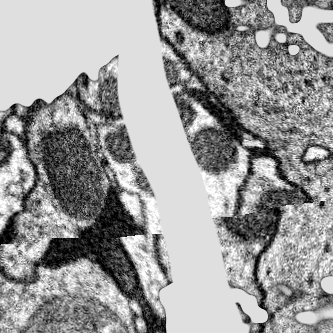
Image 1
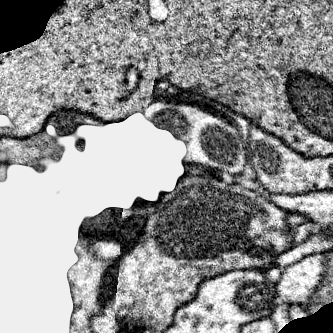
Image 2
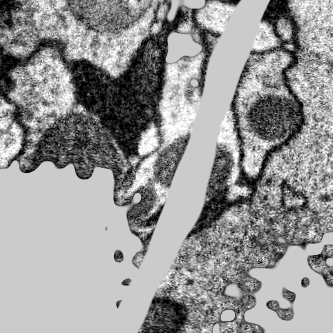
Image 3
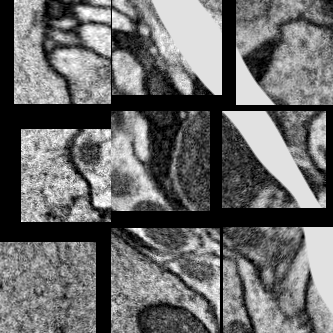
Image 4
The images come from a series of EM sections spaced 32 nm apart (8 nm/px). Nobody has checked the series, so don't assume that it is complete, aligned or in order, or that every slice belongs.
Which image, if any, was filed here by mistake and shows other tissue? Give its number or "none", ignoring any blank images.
none

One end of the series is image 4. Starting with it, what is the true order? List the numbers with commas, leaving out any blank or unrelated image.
4, 2, 1, 3

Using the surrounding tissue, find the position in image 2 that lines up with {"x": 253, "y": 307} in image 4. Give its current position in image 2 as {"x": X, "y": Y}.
{"x": 322, "y": 196}

